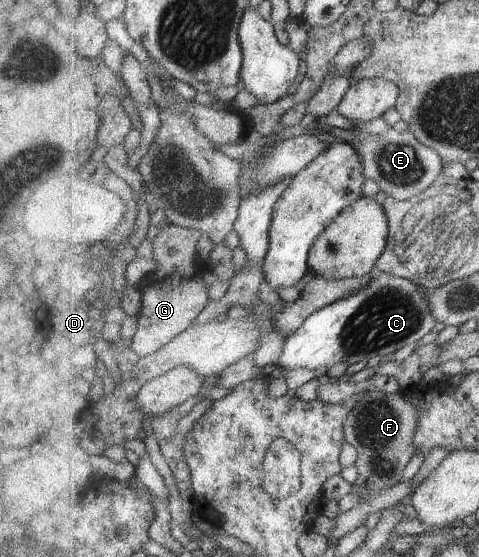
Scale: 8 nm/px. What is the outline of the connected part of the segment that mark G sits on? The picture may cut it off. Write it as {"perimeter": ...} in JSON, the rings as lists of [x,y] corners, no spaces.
{"perimeter":[[[170,225],[160,227],[159,234],[154,238],[154,256],[159,267],[140,284],[143,305],[137,317],[138,333],[132,340],[134,352],[138,351],[141,358],[159,351],[187,331],[211,303],[208,299],[210,288],[203,281],[203,275],[210,269],[198,257],[196,247],[203,234],[190,227]]]}

